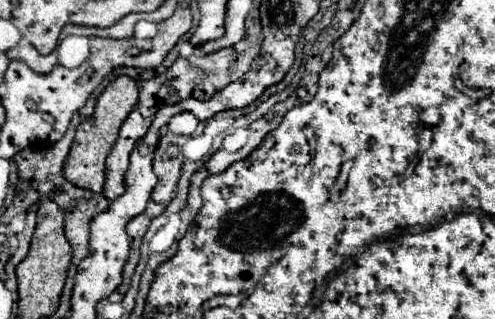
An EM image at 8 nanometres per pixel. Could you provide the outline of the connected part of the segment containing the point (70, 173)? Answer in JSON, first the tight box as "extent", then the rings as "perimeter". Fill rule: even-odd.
{"extent":[64,75,138,193],"perimeter":[[[122,75],[116,77],[98,97],[96,101],[96,109],[94,115],[88,117],[82,125],[78,125],[76,129],[76,137],[70,149],[70,155],[64,163],[64,177],[82,189],[94,191],[94,193],[102,193],[104,191],[104,183],[106,183],[106,157],[110,155],[116,139],[118,139],[118,131],[122,127],[122,123],[126,121],[126,117],[136,109],[138,105],[138,87],[136,81]]]}

